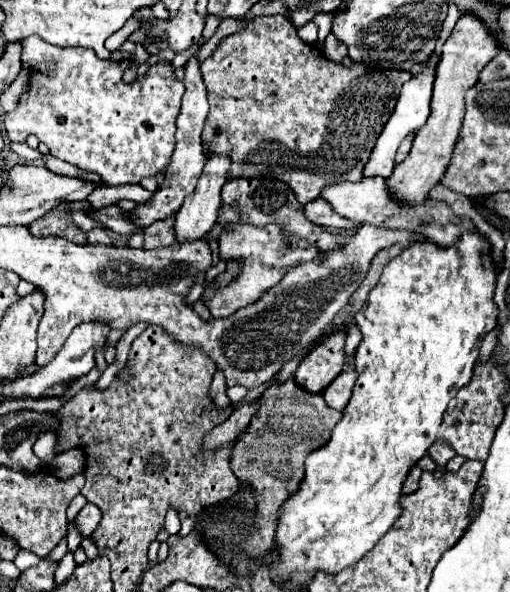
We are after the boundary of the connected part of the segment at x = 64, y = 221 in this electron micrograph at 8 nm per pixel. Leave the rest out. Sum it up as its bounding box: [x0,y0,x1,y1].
[28,206,84,244]

